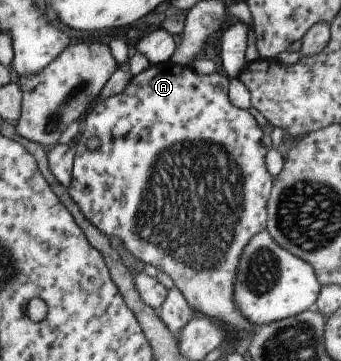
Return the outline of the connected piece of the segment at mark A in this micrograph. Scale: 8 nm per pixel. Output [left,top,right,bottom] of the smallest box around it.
[68,60,275,344]

